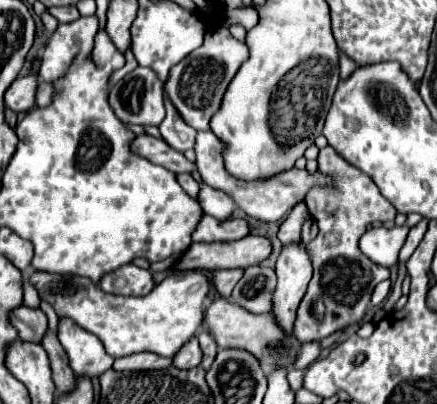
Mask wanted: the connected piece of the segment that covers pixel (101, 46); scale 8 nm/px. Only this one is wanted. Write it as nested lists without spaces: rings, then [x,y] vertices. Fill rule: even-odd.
[[[100,30],[96,34],[96,44],[94,44],[94,60],[102,66],[110,66],[112,70],[118,70],[125,65],[125,57],[116,52],[116,46],[110,42],[108,34]]]

